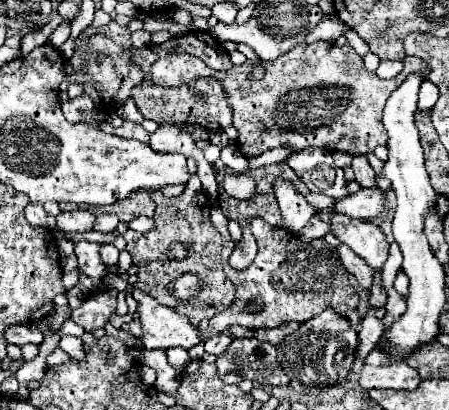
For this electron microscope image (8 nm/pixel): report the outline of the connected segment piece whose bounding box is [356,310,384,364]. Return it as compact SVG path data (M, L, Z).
M368 310L368 314L362 320L360 332L358 332L358 338L360 338L360 346L358 346L358 352L356 352L358 362L362 362L362 364L366 362L366 356L376 348L382 332L384 332L382 320L378 320L374 316L374 310Z

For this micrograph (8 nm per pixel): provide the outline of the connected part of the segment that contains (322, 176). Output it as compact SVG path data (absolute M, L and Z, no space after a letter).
M306 148L290 154L286 158L286 164L316 194L326 194L334 200L346 198L350 194L342 168L334 164L332 154L324 148Z

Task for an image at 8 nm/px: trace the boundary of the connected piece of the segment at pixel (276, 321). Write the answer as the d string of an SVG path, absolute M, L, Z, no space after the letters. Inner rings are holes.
M258 216L250 218L250 227L258 245L258 253L250 267L242 272L230 268L228 262L222 262L228 280L236 288L236 296L228 310L210 318L212 330L224 332L234 324L252 330L276 328L290 320L306 322L328 306L332 306L342 316L348 316L358 306L358 290L350 286L350 274L346 272L336 250L324 238L304 242L296 234L270 226Z

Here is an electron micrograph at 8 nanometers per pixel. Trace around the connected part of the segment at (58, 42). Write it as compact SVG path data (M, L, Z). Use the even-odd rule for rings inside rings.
M62 22L62 24L52 32L52 36L48 38L48 42L50 42L54 48L58 48L58 46L62 46L68 38L70 38L70 22Z

